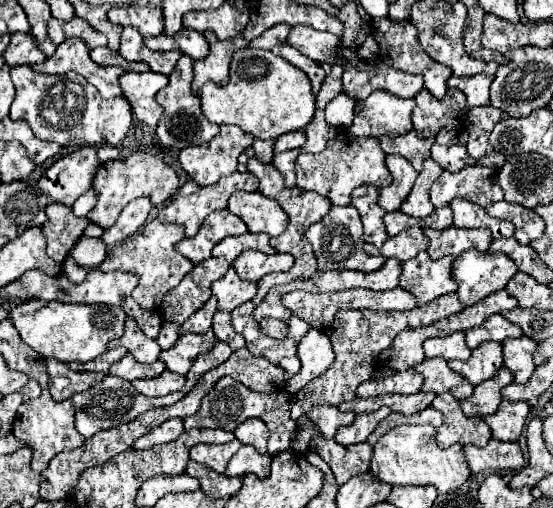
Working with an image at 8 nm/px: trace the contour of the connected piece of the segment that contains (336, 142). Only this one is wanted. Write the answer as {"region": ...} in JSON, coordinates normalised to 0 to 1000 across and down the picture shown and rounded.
{"region":[[[615,264],[597,276],[590,295],[579,303],[542,303],[535,311],[535,350],[539,370],[564,374],[597,394],[600,406],[629,406],[633,382],[644,366],[673,362],[680,370],[694,370],[709,358],[709,346],[694,323],[698,303],[687,291],[680,272],[644,272],[637,264]]]}

